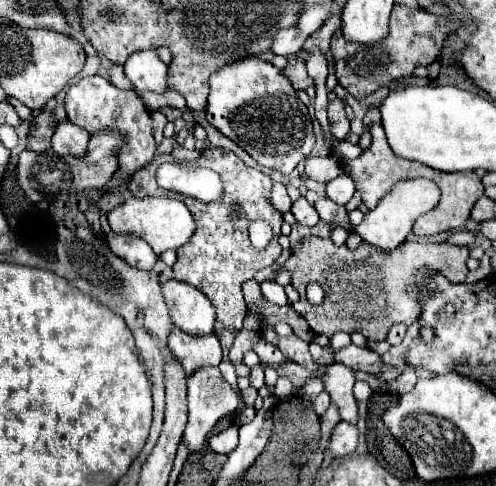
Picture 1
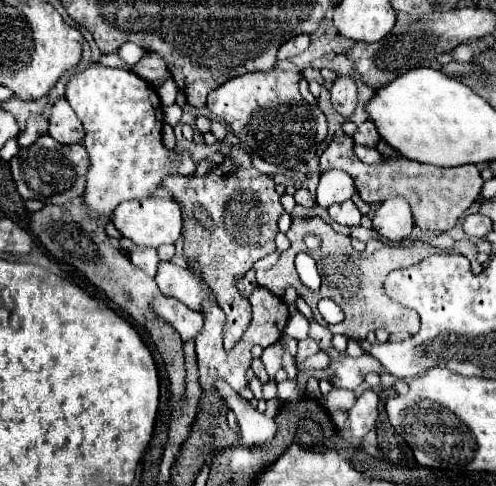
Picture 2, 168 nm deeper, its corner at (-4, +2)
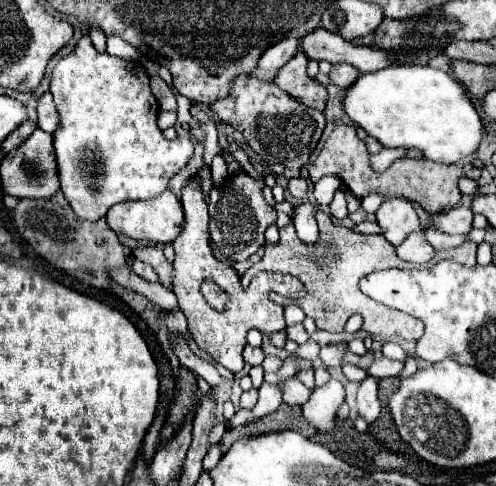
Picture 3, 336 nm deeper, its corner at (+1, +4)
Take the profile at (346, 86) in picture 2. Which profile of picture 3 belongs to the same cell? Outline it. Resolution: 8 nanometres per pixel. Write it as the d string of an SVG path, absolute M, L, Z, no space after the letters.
M335 64L335 66L331 68L331 72L329 72L331 82L333 82L339 90L347 90L347 88L357 80L359 74L361 74L361 72L359 72L355 66L351 66L351 64Z

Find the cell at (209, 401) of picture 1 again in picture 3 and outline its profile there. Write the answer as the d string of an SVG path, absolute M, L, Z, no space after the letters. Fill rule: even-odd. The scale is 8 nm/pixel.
M197 176L189 178L181 192L183 192L181 204L183 204L183 210L185 210L185 224L183 224L183 232L173 242L173 248L175 248L173 292L177 294L179 308L187 316L189 332L191 332L193 340L197 342L197 346L203 352L211 354L229 372L237 374L243 368L243 348L247 344L245 336L251 328L257 328L263 334L277 334L277 332L285 330L283 306L271 302L267 294L273 290L277 294L303 296L305 286L293 276L285 276L285 274L277 274L277 272L261 272L251 280L251 286L247 290L241 288L239 276L235 274L235 270L229 264L225 264L225 262L221 262L213 256L211 240L209 240L209 228L207 228L209 226L207 202L203 198L201 184L199 184ZM205 280L213 280L229 296L225 310L215 310L207 304L207 300L201 294L201 284Z

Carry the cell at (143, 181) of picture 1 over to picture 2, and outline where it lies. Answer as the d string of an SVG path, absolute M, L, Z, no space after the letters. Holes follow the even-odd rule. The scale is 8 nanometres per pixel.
M232 146L230 154L204 176L188 178L182 174L166 174L160 188L164 188L182 206L186 218L184 258L188 264L198 268L204 282L210 284L220 308L226 312L228 322L224 328L224 348L230 352L250 326L252 316L250 302L238 292L236 282L254 266L256 260L276 252L274 238L278 234L278 218L284 214L276 184L272 176L254 168L250 154L242 146ZM196 208L210 214L212 230L206 230L198 222L194 216Z

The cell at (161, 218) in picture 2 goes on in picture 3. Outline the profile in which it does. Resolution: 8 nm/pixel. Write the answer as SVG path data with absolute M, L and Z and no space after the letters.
M165 190L161 196L153 198L153 200L137 200L137 202L121 202L117 206L113 206L107 214L107 224L119 232L125 234L129 238L145 238L157 244L171 244L173 238L177 238L177 234L181 232L183 226L183 210L181 210L181 202L177 200L177 196L171 190Z

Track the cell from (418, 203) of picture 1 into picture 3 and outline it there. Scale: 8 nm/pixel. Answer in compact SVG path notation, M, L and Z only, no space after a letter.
M407 198L385 200L377 210L377 222L393 246L399 246L411 232L423 230L415 206Z

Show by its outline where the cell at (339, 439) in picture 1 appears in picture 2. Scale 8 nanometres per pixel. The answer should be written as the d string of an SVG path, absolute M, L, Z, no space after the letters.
M368 390L348 410L348 422L350 422L352 438L360 442L374 428L376 418L378 418L378 396Z

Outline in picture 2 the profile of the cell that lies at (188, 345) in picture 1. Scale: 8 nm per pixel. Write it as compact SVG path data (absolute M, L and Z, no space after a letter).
M158 296L154 300L154 308L160 318L164 318L168 324L176 328L176 332L182 336L184 342L196 340L198 332L202 332L202 324L204 324L202 314L186 308L182 302L168 296Z

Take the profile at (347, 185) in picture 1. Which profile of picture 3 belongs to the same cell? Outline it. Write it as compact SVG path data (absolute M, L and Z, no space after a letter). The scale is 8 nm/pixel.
M325 176L319 182L315 182L313 194L315 194L317 202L319 204L329 204L333 194L335 194L335 190L339 190L339 184L341 184L341 180L335 178L335 176Z

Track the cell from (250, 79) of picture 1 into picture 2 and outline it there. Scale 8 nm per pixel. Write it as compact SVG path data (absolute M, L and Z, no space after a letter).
M266 70L240 74L208 94L208 110L226 124L244 146L254 150L262 160L294 170L316 156L320 142L326 138L326 116L318 106L306 104L298 92L300 72Z

